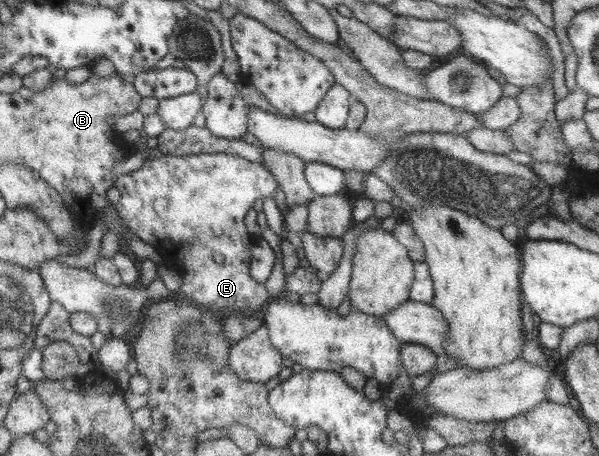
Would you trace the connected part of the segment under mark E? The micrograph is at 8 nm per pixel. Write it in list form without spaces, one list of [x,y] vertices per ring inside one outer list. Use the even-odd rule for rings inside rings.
[[[262,146],[264,164],[247,160],[234,154],[188,154],[183,156],[162,154],[145,161],[141,168],[119,175],[114,186],[121,197],[115,205],[119,217],[137,237],[156,248],[165,261],[166,267],[176,270],[183,278],[177,298],[193,300],[199,307],[214,308],[226,313],[256,312],[270,302],[269,292],[255,278],[249,276],[249,262],[252,262],[252,238],[245,238],[245,218],[255,200],[275,196],[279,186],[286,194],[286,203],[303,206],[317,196],[307,184],[304,160],[292,152],[281,152]]]

